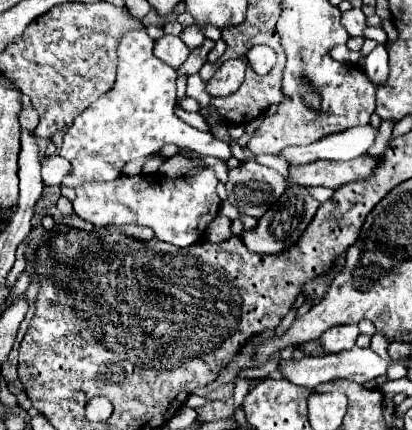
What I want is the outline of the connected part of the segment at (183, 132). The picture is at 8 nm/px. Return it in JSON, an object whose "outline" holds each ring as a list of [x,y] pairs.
{"outline":[[[129,30],[117,46],[115,84],[107,94],[89,104],[65,132],[59,154],[71,162],[71,170],[61,186],[79,188],[85,182],[115,180],[129,160],[155,154],[165,144],[177,144],[181,150],[189,148],[199,156],[229,160],[231,148],[225,142],[213,138],[211,132],[191,128],[175,116],[175,78],[175,70],[155,58],[153,38],[149,38],[147,30]]]}

